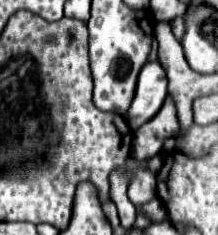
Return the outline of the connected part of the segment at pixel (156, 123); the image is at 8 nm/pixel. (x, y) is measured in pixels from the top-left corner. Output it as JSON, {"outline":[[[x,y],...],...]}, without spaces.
{"outline":[[[167,98],[159,114],[133,134],[133,152],[131,152],[133,158],[143,162],[147,158],[157,156],[161,152],[163,140],[175,136],[177,128],[179,124],[175,118],[175,104],[171,102],[171,98]]]}

